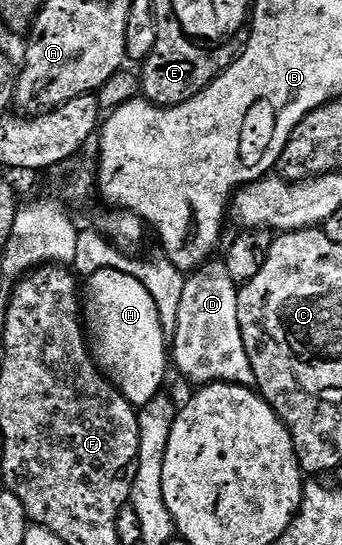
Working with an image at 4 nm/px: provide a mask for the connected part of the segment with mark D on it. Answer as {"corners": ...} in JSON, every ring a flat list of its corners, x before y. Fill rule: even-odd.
{"corners":[[216,259,205,261,185,279,170,356,175,369,177,366,196,386,219,382,252,388,256,379,238,322,239,287,230,278,227,263]]}

